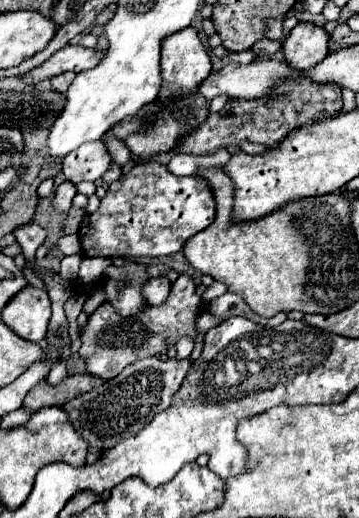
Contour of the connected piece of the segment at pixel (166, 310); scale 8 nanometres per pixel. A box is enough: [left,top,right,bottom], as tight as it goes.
[79,274,201,378]

